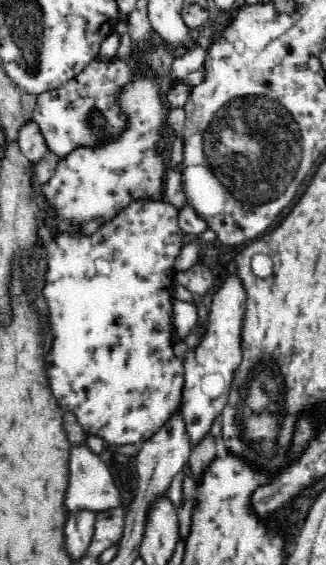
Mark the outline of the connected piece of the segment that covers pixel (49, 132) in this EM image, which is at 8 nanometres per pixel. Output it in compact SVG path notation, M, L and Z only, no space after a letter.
M118 59L94 60L64 86L37 95L33 121L40 127L49 150L62 158L78 146L93 147L117 137L127 125L117 96L125 84L133 81L133 70Z

